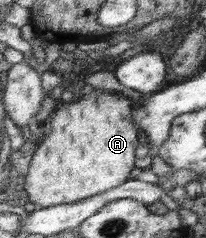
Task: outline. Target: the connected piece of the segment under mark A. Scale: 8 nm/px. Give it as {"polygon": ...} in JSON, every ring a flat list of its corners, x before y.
{"polygon":[[95,88,81,99,65,103,53,112,45,124,45,137,37,145,22,179,29,201,36,209,77,203,132,180,131,176,135,175,135,163,139,159,139,139,143,139,143,131,132,122,136,105,133,99,117,91]]}

